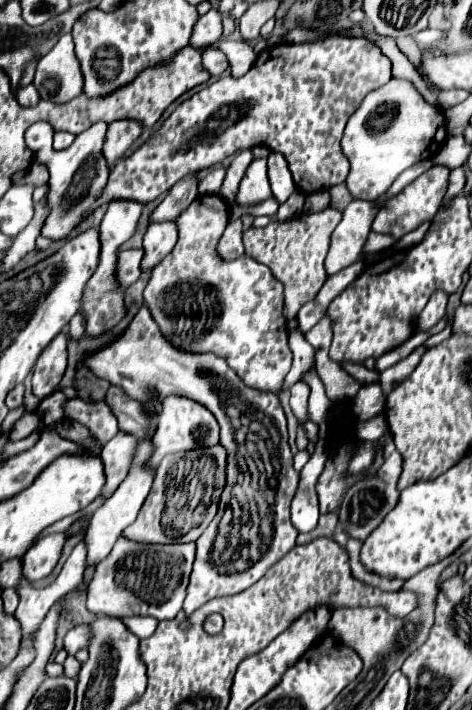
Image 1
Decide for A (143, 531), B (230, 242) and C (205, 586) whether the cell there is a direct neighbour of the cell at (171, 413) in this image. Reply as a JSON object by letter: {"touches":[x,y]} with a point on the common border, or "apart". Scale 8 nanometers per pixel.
{"A":{"touches":[185,450]},"B":"apart","C":{"touches":[203,406]}}

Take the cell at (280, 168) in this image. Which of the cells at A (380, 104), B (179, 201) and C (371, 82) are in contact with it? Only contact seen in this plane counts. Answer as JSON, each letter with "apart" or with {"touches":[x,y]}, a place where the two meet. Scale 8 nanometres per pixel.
{"A":"apart","B":"apart","C":{"touches":[287,166]}}

